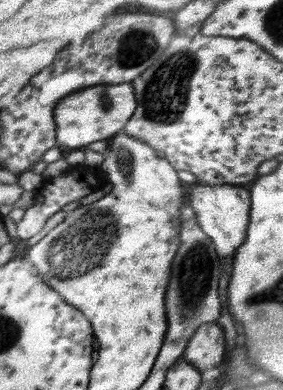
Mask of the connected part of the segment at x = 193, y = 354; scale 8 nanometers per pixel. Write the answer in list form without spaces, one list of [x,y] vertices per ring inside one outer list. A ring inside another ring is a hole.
[[[217,321],[201,324],[190,338],[186,350],[183,352],[182,360],[194,365],[201,373],[214,367],[219,367],[224,352],[226,352],[224,330]]]

